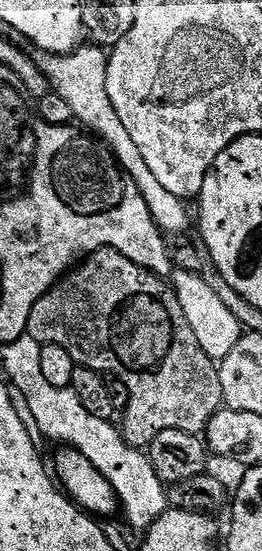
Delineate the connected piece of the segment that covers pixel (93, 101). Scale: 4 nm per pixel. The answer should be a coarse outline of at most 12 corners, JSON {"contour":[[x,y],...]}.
{"contour":[[101,47],[45,55],[39,67],[74,118],[112,149],[166,235],[186,202],[151,175],[111,107]]}

